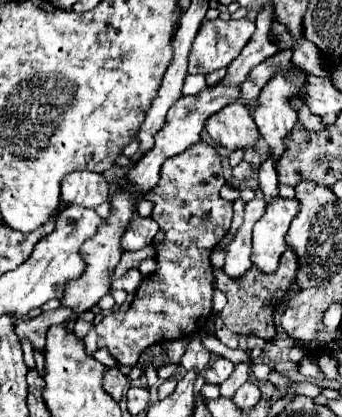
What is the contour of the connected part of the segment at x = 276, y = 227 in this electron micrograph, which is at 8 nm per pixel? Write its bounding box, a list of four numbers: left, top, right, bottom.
[250,199,298,273]

